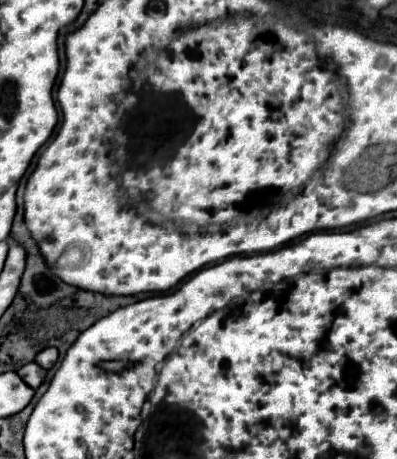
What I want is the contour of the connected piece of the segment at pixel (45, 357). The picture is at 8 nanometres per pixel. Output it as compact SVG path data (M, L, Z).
M46 348L36 356L36 364L40 364L42 368L52 368L56 360L58 360L58 350L56 348Z

